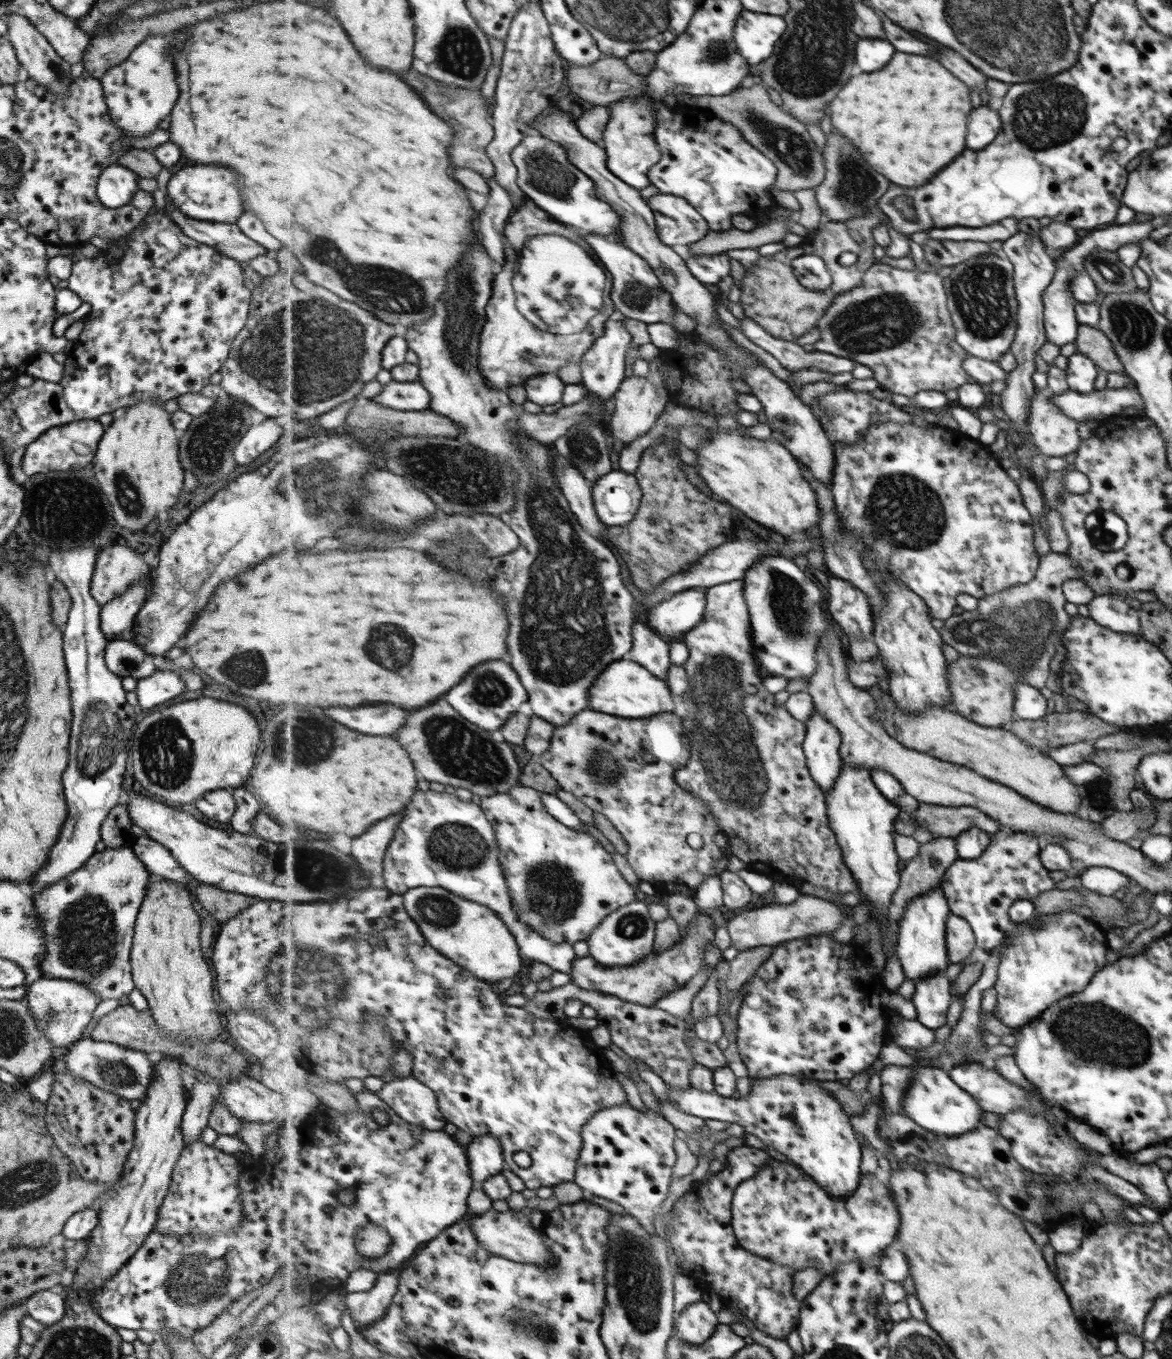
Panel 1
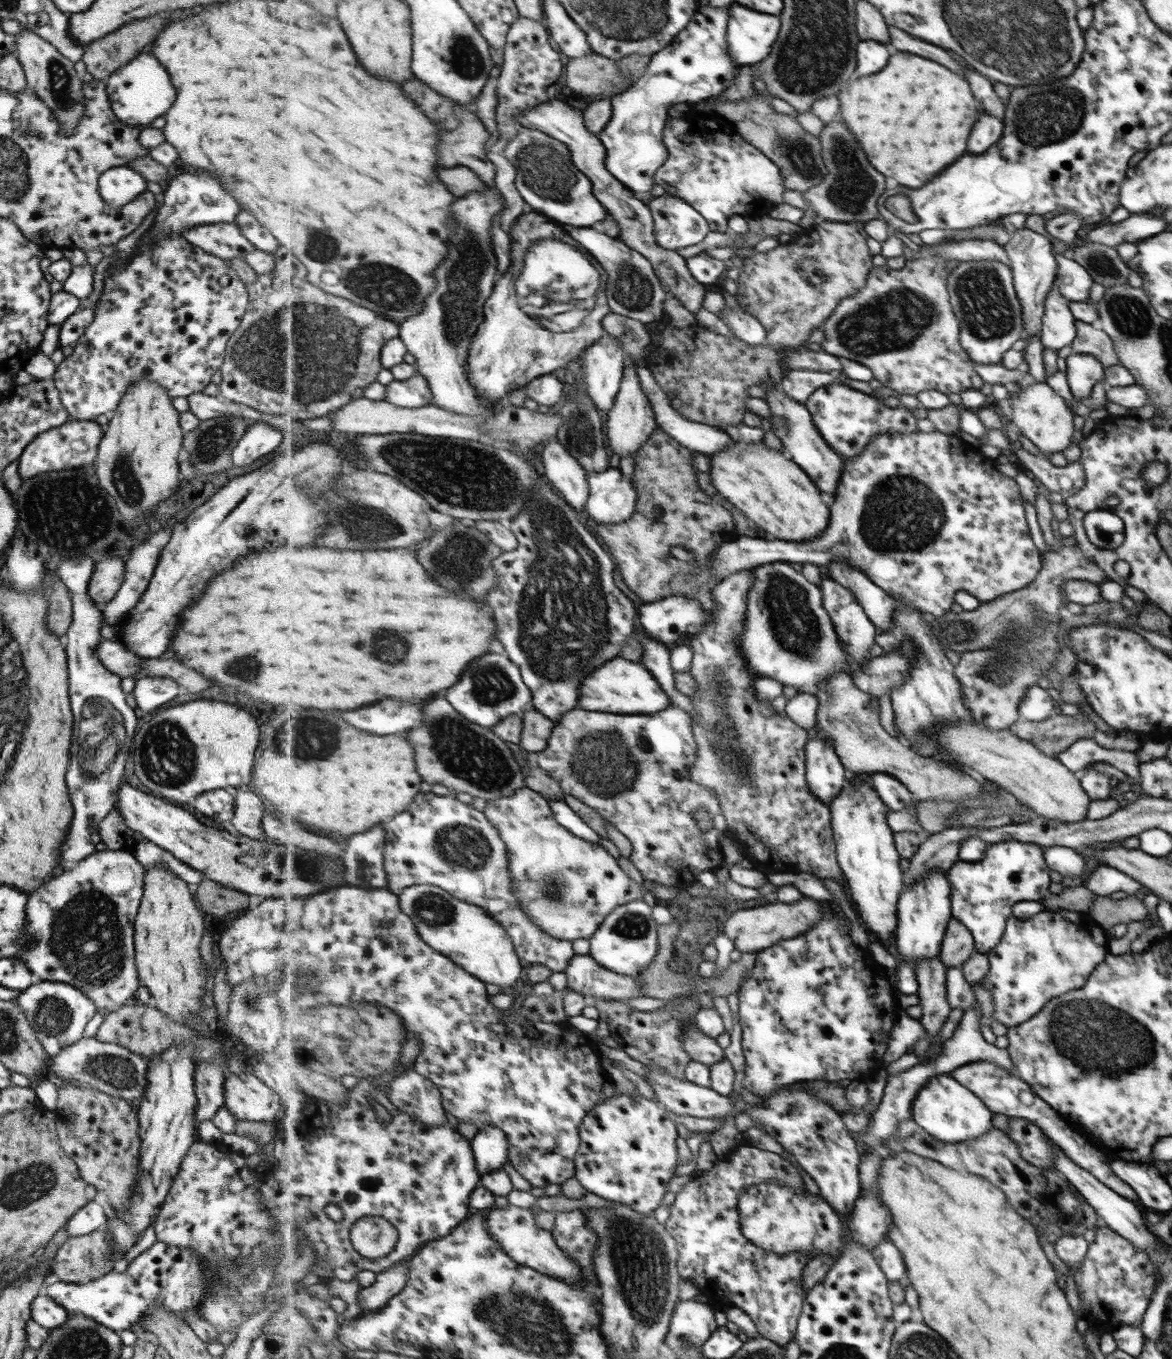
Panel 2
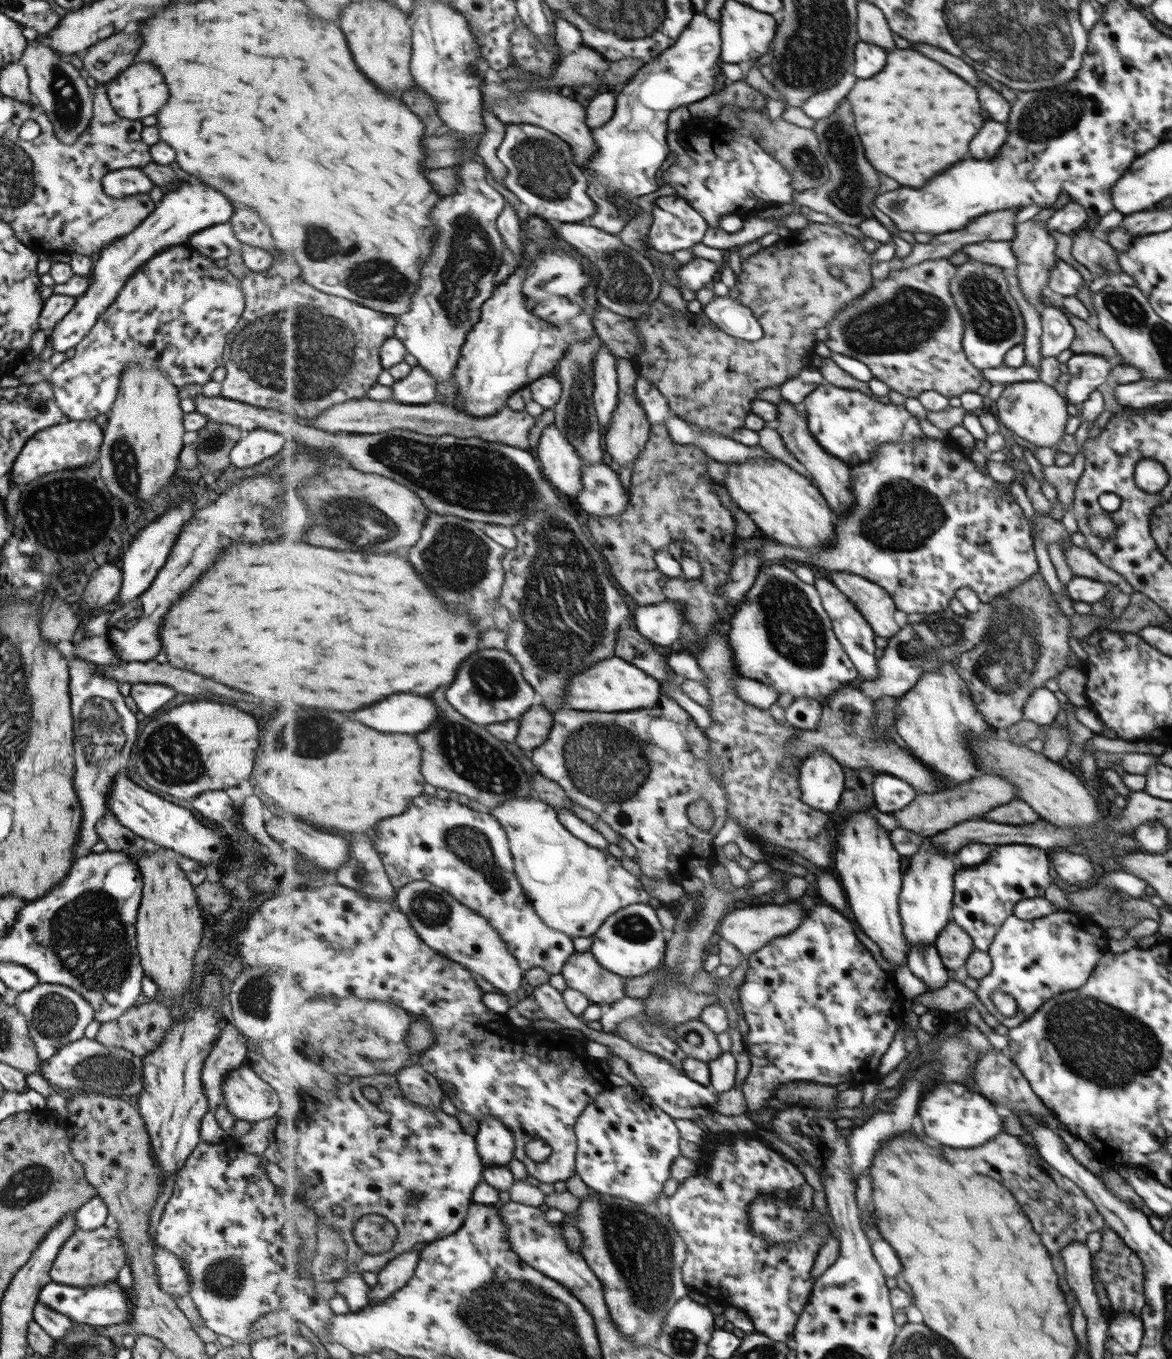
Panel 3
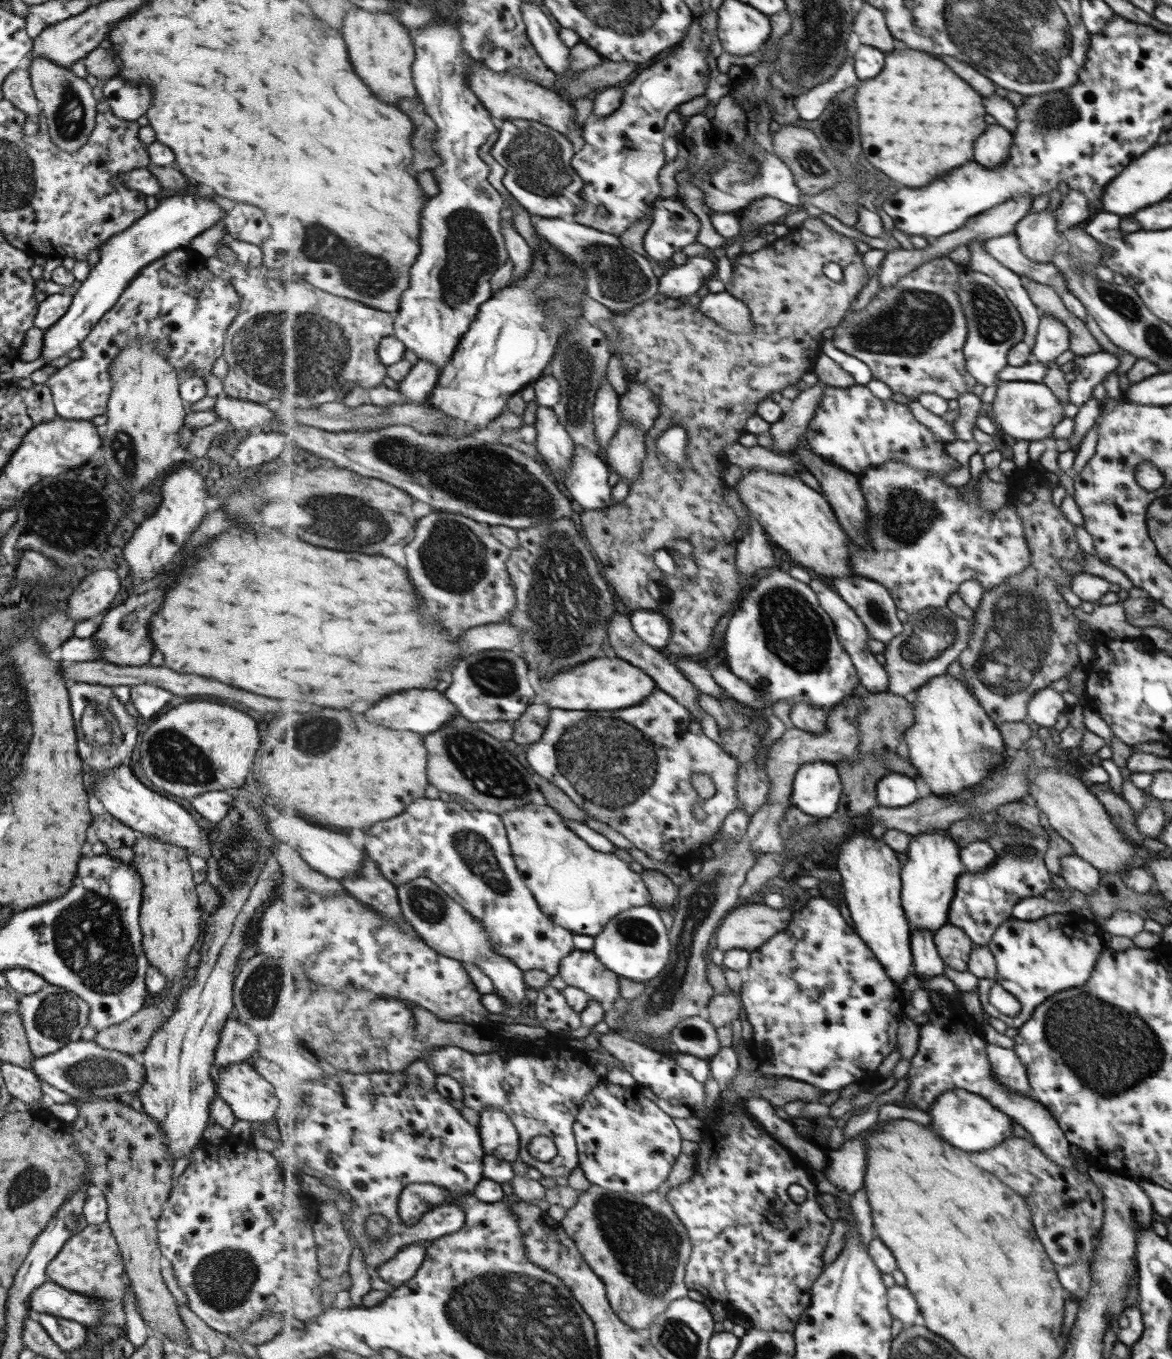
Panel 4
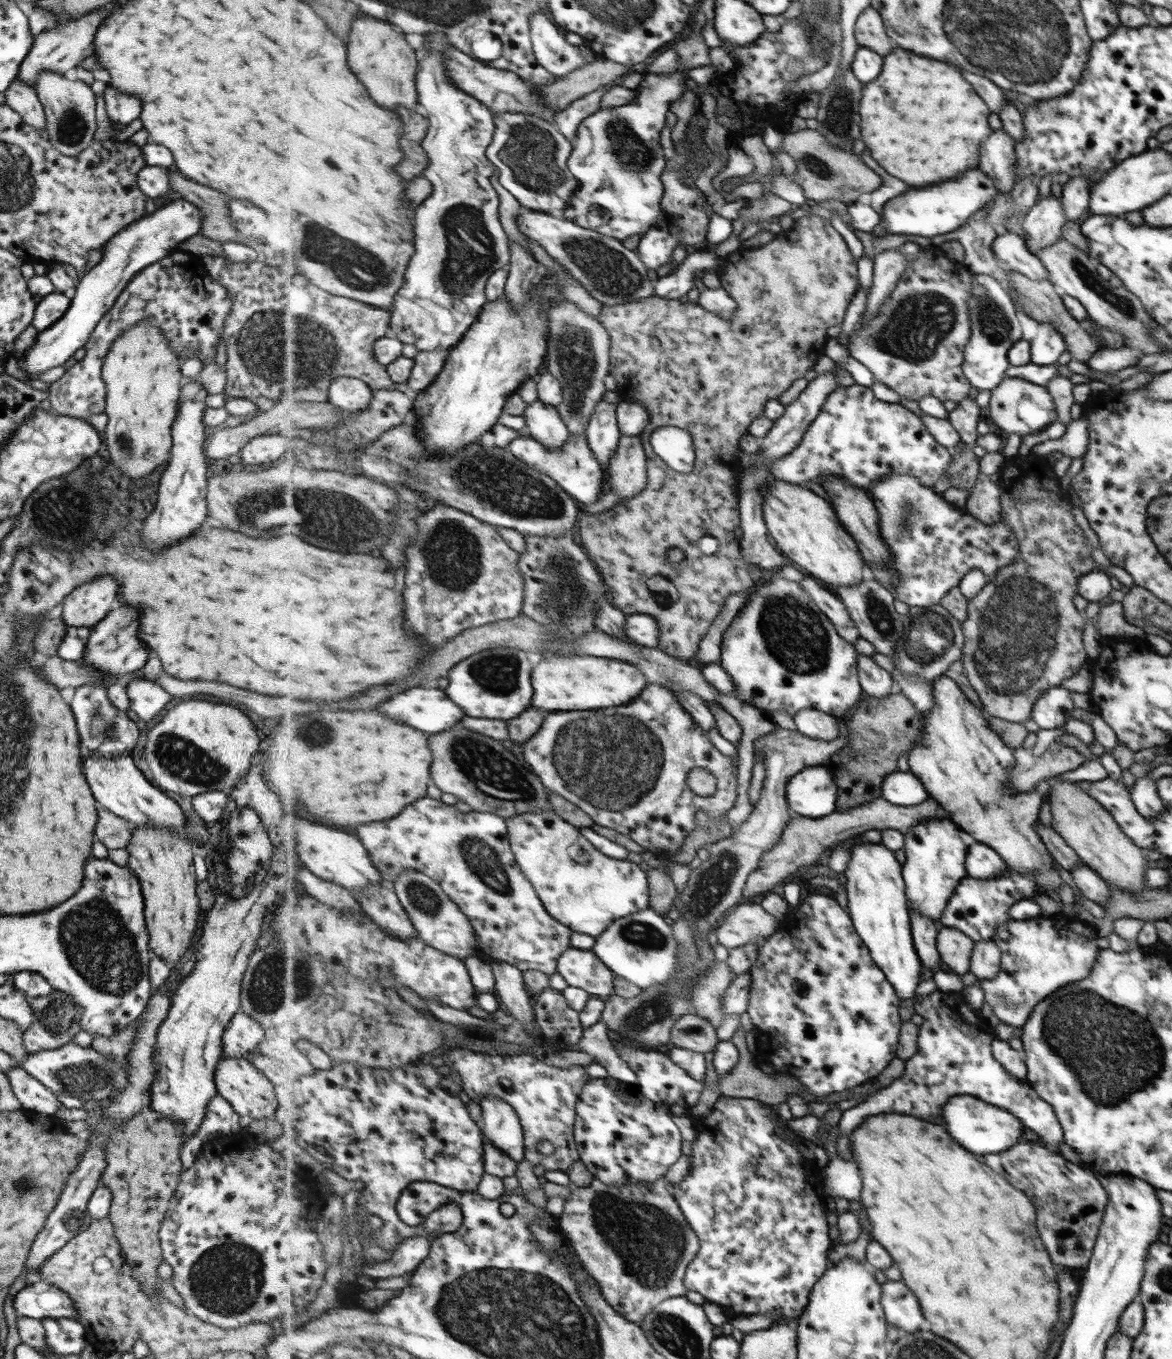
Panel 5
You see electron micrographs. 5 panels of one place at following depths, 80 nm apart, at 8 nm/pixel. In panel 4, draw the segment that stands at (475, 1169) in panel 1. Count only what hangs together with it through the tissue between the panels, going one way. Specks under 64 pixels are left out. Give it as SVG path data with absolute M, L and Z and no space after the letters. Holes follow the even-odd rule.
M488 1106L480 1114L479 1129L485 1154L513 1162L520 1158L520 1132L502 1108Z

